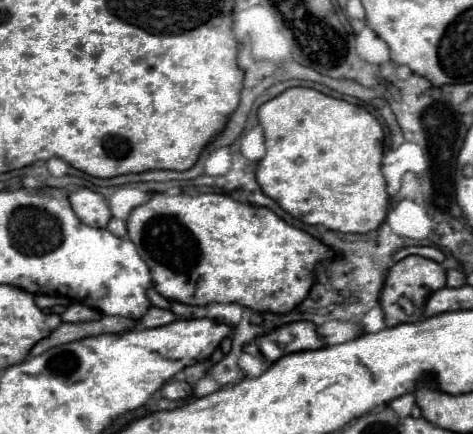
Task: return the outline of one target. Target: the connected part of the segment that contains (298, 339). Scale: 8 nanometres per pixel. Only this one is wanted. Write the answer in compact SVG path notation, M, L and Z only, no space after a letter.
M303 320L303 322L281 326L271 334L257 338L257 346L269 362L277 362L279 358L293 352L319 350L325 346L325 342L323 342L323 336L317 332L315 324Z

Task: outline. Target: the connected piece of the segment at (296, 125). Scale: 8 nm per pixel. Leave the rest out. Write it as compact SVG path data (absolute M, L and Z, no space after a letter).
M293 87L259 108L259 124L265 134L267 154L257 164L257 182L269 198L303 224L321 224L343 234L367 234L377 230L387 214L389 196L381 174L383 128L363 106L325 96L313 88Z

